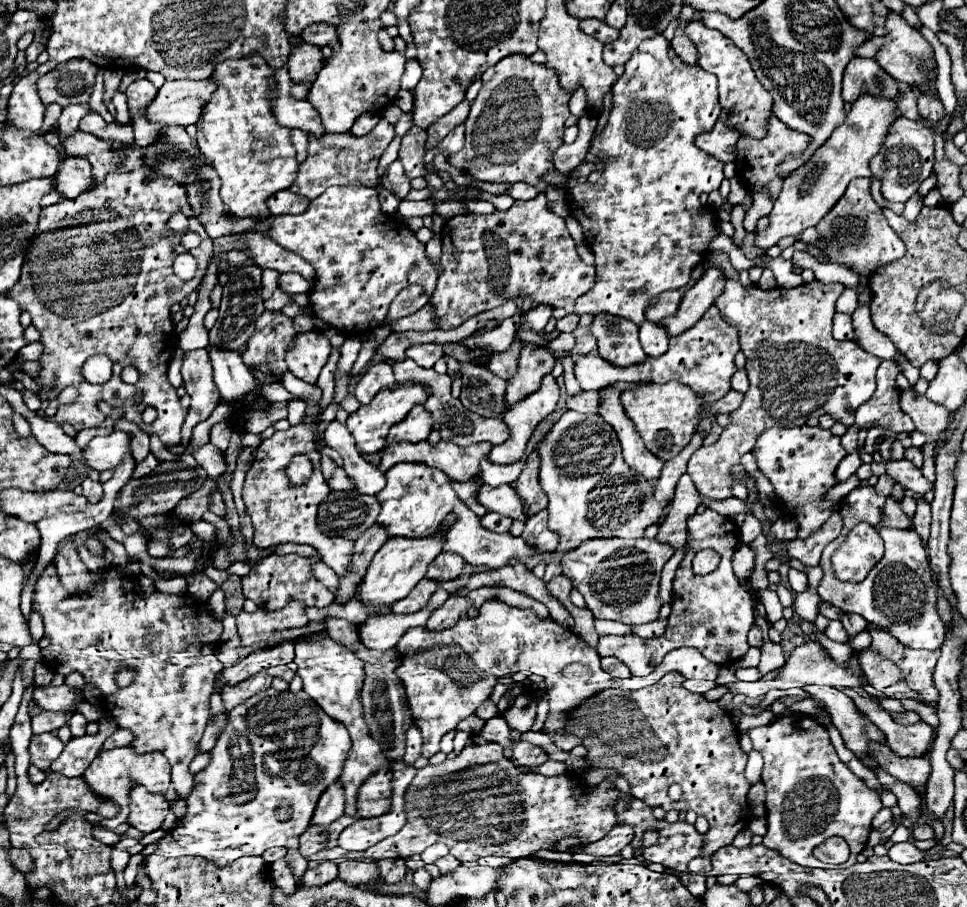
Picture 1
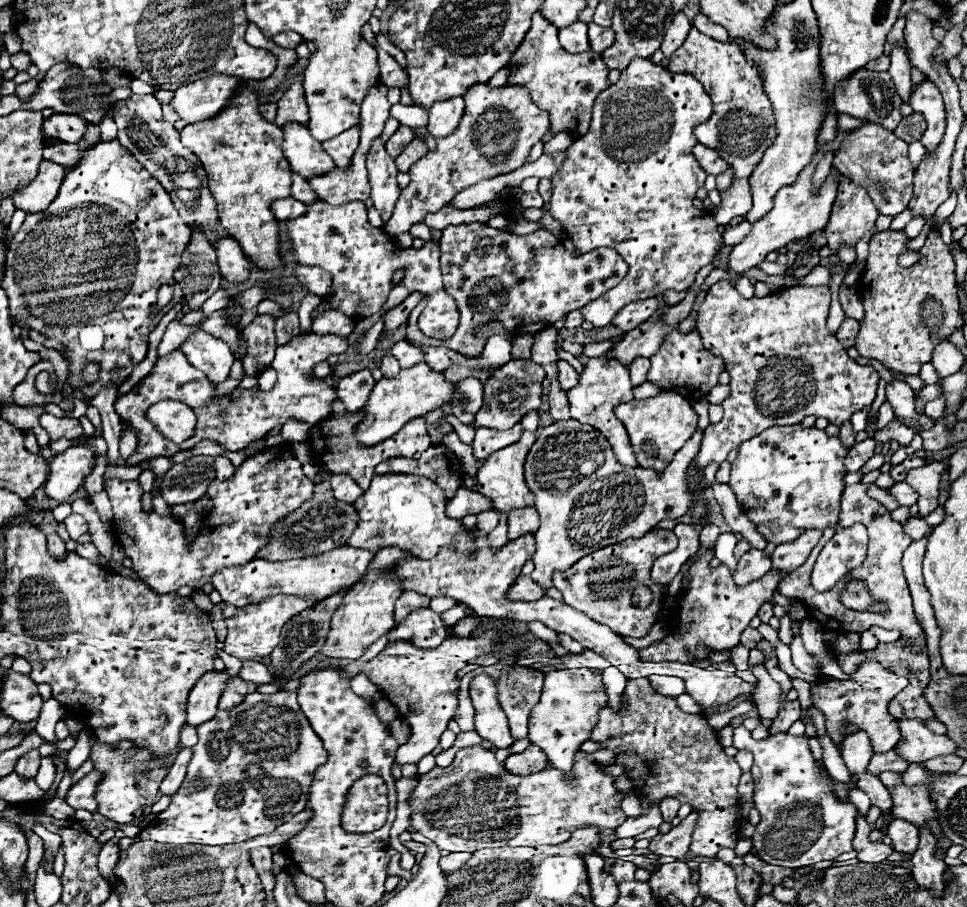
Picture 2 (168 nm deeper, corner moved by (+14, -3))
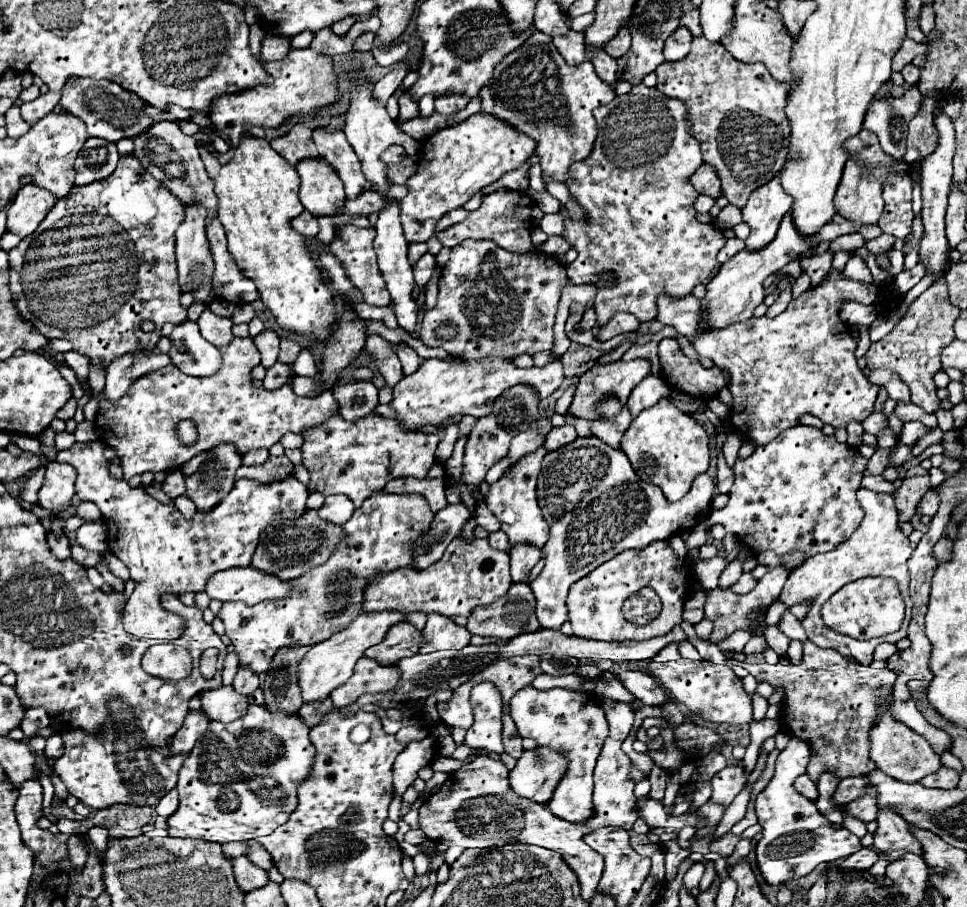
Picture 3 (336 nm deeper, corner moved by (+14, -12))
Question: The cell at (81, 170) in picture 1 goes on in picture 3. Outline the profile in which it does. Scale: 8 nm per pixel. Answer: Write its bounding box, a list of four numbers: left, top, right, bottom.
[6,183,56,237]

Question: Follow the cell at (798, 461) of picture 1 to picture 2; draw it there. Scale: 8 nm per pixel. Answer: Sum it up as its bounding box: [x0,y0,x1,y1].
[728,426,848,544]

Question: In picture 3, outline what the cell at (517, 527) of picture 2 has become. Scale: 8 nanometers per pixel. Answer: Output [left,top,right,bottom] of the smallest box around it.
[510,545,540,581]

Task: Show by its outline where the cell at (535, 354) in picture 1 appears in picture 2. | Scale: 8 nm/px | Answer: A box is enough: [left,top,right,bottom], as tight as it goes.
[474,360,546,430]

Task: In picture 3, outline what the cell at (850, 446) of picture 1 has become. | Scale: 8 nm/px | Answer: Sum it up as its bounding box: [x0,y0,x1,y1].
[846,421,864,449]

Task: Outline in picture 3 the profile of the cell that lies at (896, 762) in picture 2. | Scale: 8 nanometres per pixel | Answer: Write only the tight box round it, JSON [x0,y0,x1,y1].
[848,789,876,823]

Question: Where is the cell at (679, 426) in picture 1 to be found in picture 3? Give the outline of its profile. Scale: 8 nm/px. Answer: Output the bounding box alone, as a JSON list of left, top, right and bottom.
[622,399,710,501]

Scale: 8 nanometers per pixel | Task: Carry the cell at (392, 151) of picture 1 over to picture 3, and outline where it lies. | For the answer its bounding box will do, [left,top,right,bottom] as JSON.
[396,93,418,125]

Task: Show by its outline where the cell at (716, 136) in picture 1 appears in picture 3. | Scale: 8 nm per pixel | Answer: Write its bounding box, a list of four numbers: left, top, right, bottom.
[690,165,720,197]

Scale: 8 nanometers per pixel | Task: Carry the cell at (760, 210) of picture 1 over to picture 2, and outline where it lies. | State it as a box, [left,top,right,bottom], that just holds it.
[724,222,752,246]

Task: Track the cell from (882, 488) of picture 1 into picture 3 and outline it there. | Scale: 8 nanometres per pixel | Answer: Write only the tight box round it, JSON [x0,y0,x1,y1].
[918,489,938,517]

